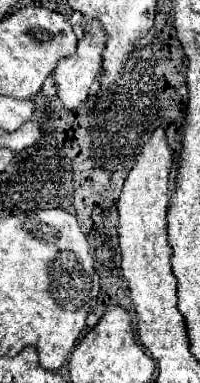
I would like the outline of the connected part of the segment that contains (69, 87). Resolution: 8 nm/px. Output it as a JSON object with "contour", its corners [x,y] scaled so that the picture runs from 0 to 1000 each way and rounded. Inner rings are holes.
{"contour":[[[460,63],[460,73],[440,73],[440,84],[420,84],[410,104],[390,110],[390,131],[370,146],[350,146],[340,157],[310,157],[280,183],[260,188],[270,219],[280,219],[280,240],[290,256],[310,266],[310,277],[330,287],[370,287],[390,282],[410,266],[430,266],[460,219],[500,188],[500,167],[510,167],[510,136],[520,136],[520,84],[500,84],[500,63]]]}

